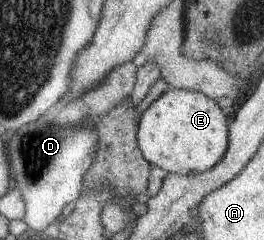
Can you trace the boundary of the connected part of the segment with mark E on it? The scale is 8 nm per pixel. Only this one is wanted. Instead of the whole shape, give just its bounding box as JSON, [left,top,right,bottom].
[135,89,228,173]

